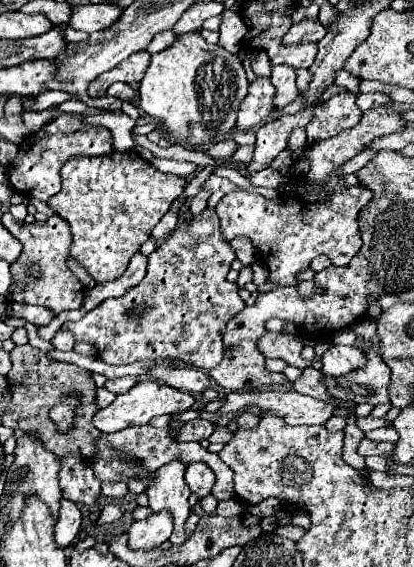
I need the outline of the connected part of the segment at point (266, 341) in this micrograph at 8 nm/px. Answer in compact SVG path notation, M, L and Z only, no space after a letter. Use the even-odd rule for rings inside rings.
M268 333L258 341L258 349L262 349L262 355L266 355L266 359L282 359L288 365L294 367L314 367L314 369L322 369L322 363L318 357L314 357L314 361L306 361L302 359L300 351L302 351L304 343L298 335L288 335L288 333Z

